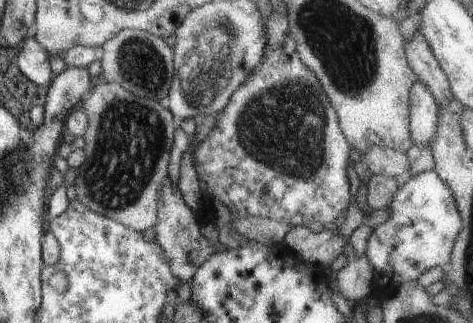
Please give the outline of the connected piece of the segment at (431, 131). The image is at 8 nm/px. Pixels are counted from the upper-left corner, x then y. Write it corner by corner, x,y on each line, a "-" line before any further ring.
417,79
411,87
410,133
415,145
431,149
439,123
439,107
433,93

